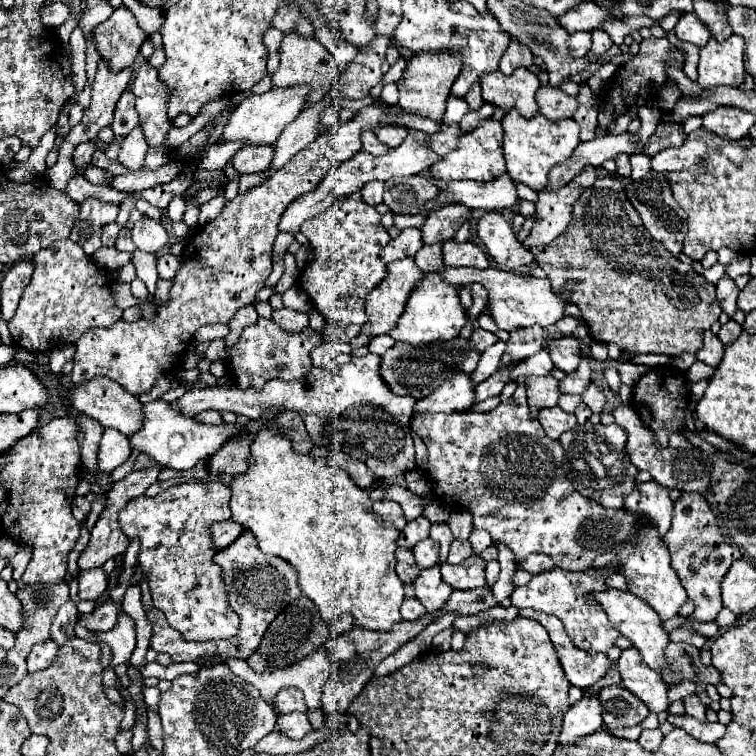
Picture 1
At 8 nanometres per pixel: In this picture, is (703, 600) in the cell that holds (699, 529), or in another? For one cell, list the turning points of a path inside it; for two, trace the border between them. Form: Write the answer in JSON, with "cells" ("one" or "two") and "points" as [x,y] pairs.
{"cells":"one","points":[[683,567],[702,600]]}

